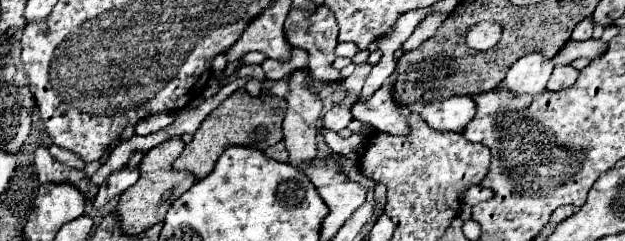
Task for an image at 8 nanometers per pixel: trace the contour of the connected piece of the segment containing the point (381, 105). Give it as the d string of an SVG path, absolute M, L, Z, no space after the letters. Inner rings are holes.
M398 70L388 76L388 80L382 84L382 88L368 102L358 100L352 106L352 114L362 124L370 124L380 132L394 134L394 136L408 136L408 132L410 132L408 116L392 100L392 88L396 84L396 78L398 78Z

